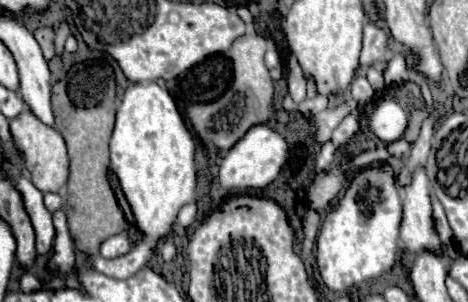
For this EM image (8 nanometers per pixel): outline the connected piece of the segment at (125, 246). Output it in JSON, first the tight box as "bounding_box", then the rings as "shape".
{"bounding_box":[99,234,131,258],"shape":[[[115,234],[111,238],[107,238],[103,244],[101,244],[101,250],[99,254],[103,258],[117,258],[117,256],[123,256],[131,250],[131,240],[127,234]]]}

